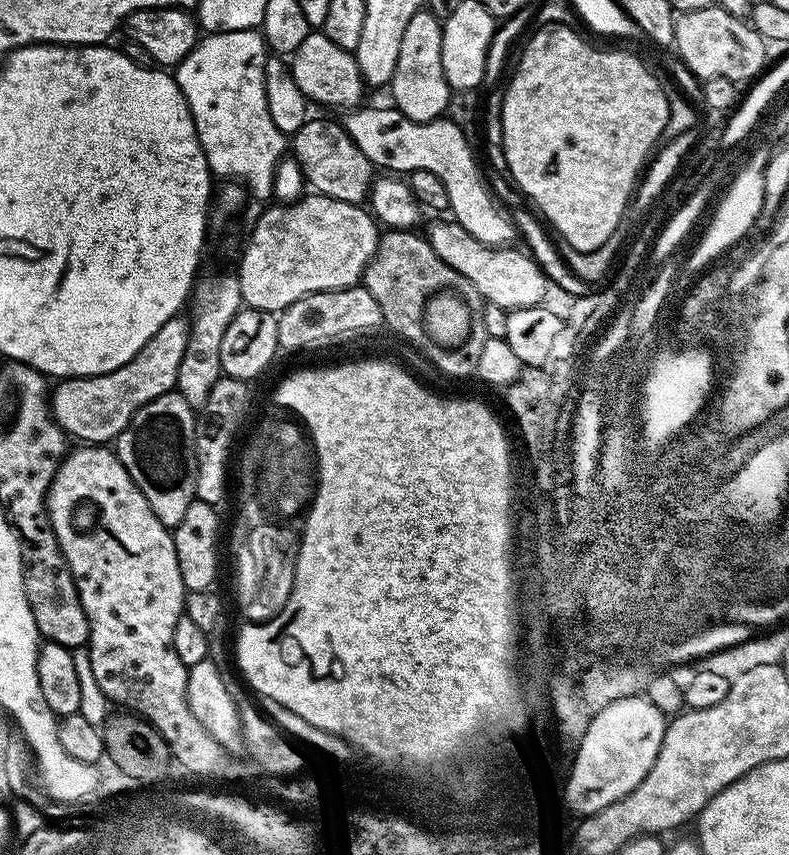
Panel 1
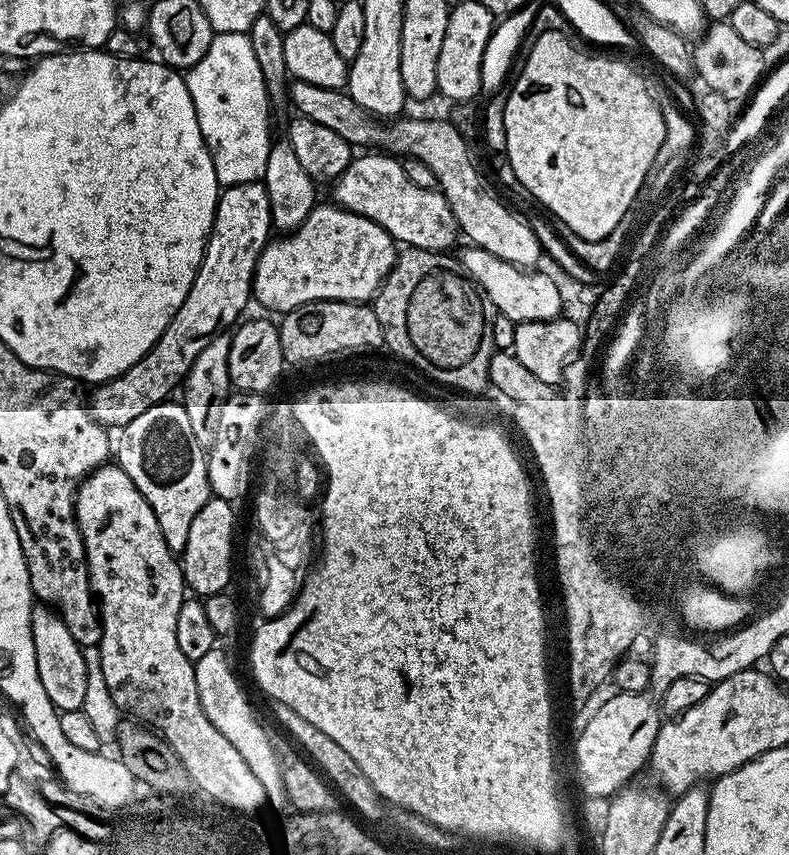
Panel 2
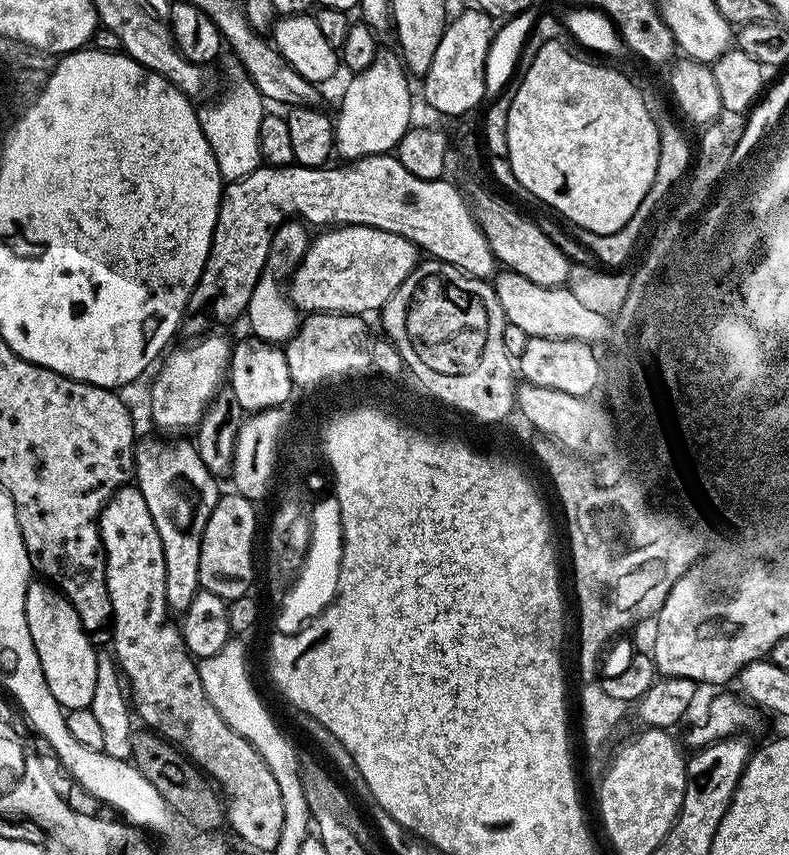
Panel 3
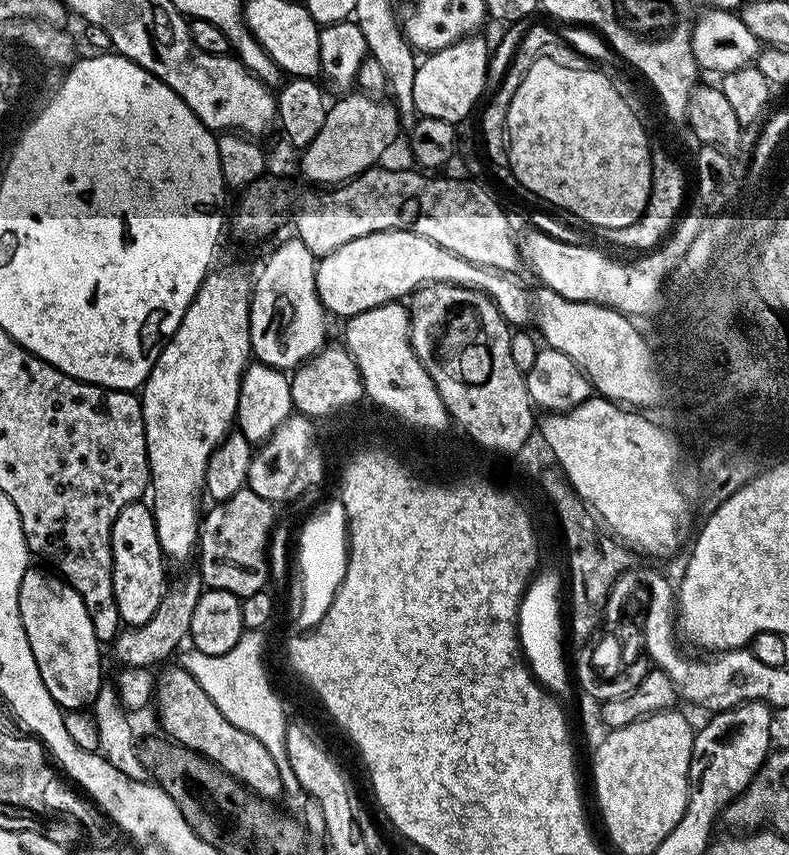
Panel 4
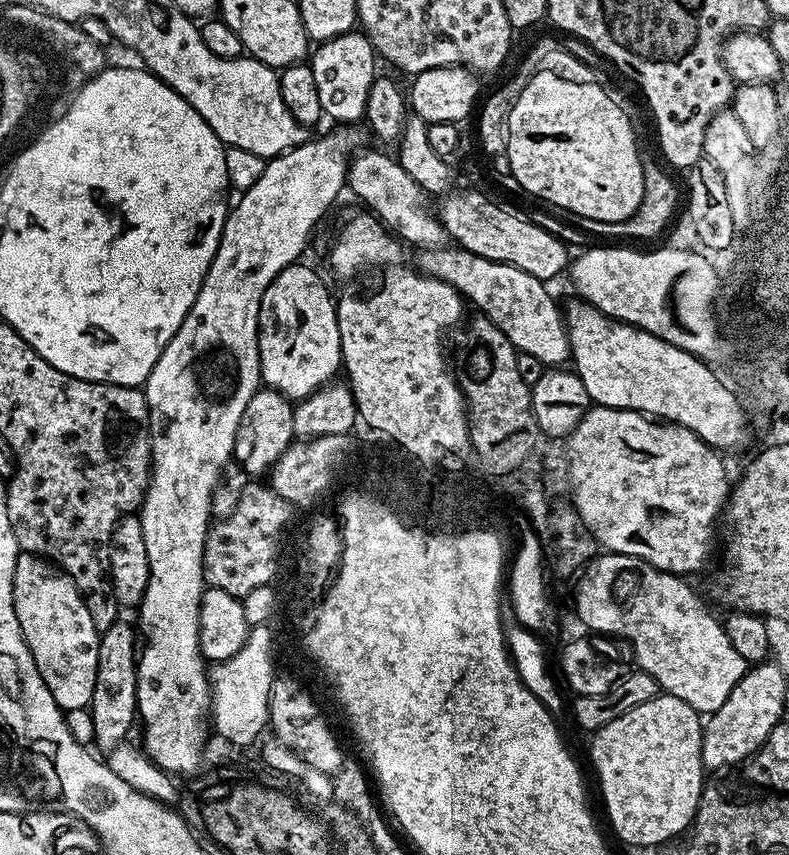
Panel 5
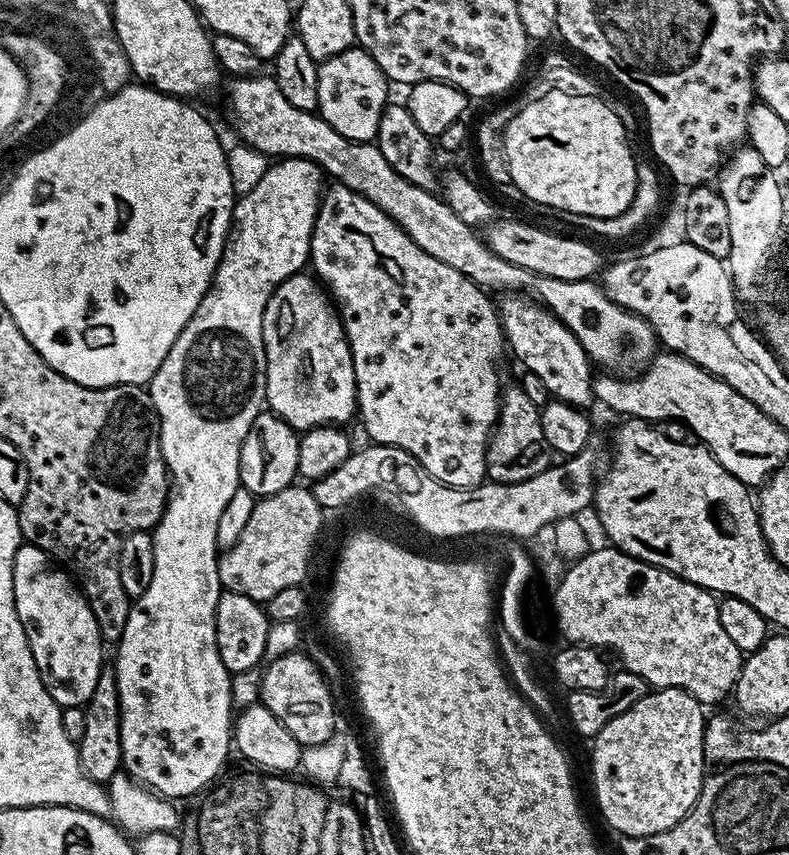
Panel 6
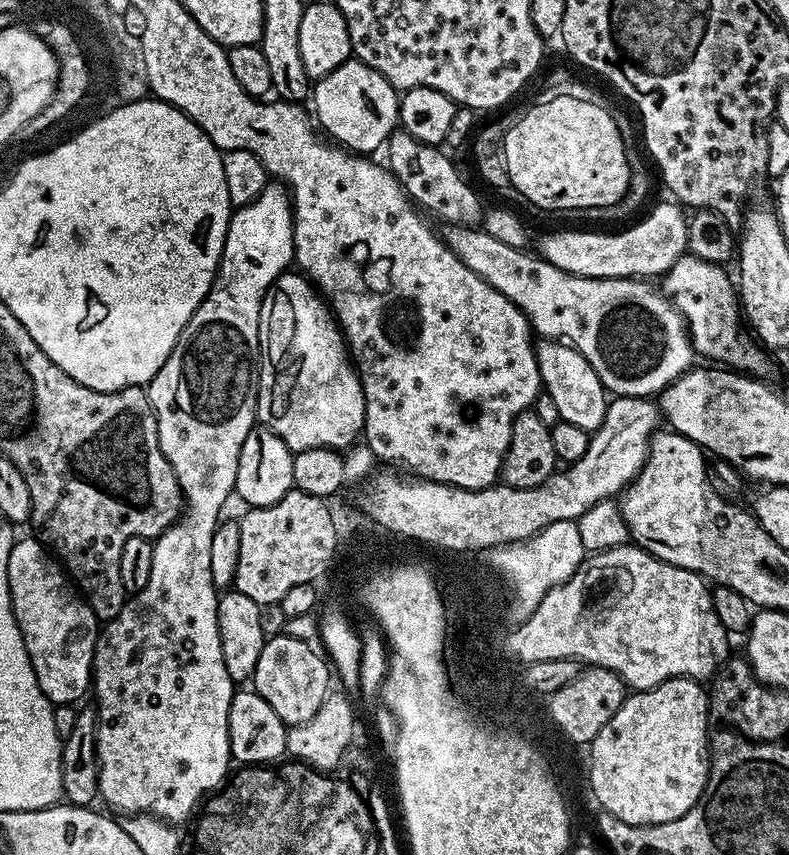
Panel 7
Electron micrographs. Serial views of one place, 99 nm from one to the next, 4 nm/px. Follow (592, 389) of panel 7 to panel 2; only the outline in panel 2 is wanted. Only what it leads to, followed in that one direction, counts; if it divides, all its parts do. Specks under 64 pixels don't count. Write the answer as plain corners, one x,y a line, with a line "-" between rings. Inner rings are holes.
317,203
316,207
310,210
306,222
302,222
302,226
269,239
268,245
260,252
252,279
255,303
260,303
262,307
276,312
275,314
283,314
319,300
368,302
384,285
384,279
390,274
398,255
397,241
393,240
389,232
382,230
382,226
370,222
370,218
362,218
335,203
327,203

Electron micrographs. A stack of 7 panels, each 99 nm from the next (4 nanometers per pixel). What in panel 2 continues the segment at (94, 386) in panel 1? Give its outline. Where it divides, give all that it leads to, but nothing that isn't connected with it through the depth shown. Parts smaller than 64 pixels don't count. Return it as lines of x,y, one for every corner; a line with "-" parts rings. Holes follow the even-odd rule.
263,183
235,184
221,191
220,201
216,203
212,232
208,235
208,244
204,248
204,257
198,266
196,277
182,306
178,306
174,318
170,318
170,322
158,338
158,342
154,342
152,349
137,364
130,366
130,370
126,370
122,375
114,377
112,380
106,380
103,384
91,389
90,399
87,401
88,411
99,424
109,430
125,428
127,424
134,422
134,418
138,418
138,414
150,410
150,406
163,404
173,395
172,391
175,388
177,391
183,385
190,366
194,366
194,358
198,358
198,354
202,354
202,350
206,350
206,346
210,346
210,342
219,332
231,329
245,315
245,313
243,314
244,307
247,306
248,300
250,304
253,299
252,279
256,263
260,252
268,245
272,231
270,202

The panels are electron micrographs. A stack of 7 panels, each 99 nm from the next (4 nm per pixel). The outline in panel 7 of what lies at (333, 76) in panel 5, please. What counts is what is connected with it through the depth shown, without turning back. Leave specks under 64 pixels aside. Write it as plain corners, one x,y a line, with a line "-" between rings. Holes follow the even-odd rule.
349,58
321,80
315,81
310,92
310,104
316,107
315,119
337,145
356,154
376,154
385,147
389,136
397,131
400,119
400,96
397,89
378,70
362,61

